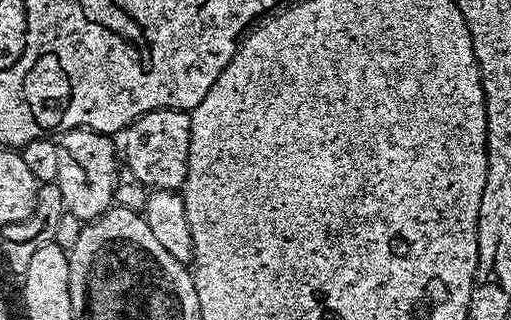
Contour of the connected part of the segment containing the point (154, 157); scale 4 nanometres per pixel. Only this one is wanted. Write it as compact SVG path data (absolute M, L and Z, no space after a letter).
M181 108L153 110L133 121L122 133L121 139L127 143L124 148L123 145L121 148L126 168L133 170L135 177L145 187L149 190L160 188L170 192L182 189L187 181L187 163L189 162L190 111Z

